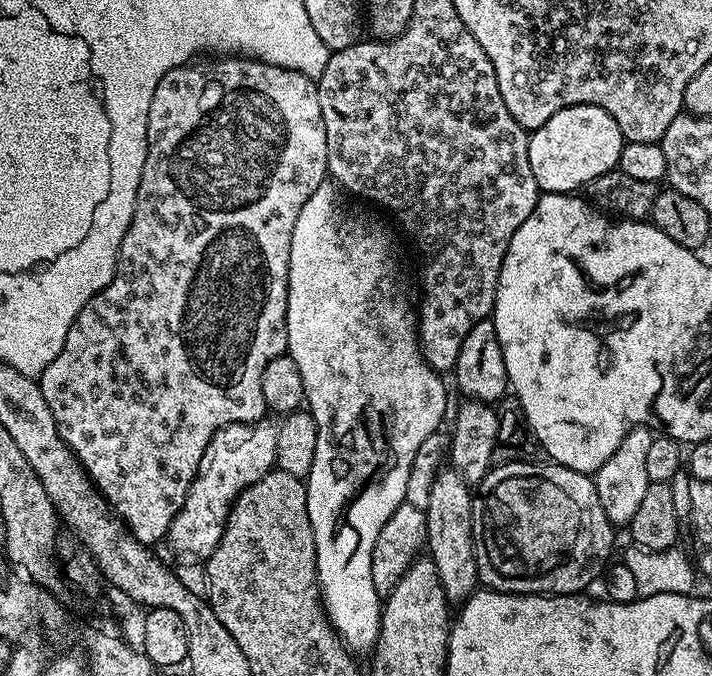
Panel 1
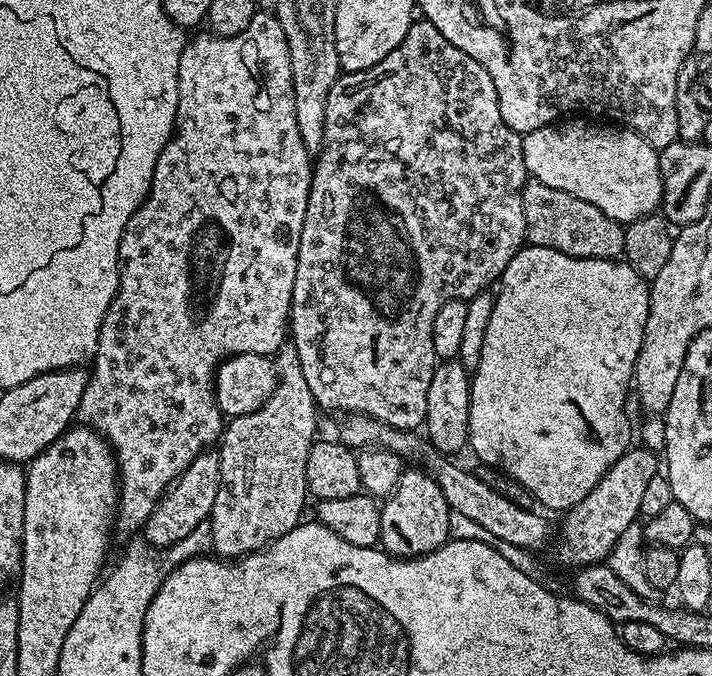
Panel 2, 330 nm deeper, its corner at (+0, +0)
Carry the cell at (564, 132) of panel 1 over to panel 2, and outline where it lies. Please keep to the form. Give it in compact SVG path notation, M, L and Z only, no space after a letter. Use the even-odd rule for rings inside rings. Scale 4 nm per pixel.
M564 118L555 124L523 133L524 166L531 179L574 198L582 198L582 202L598 206L606 218L627 226L644 216L653 215L661 207L664 182L660 158L657 149L651 148L631 128L604 123L608 122Z

